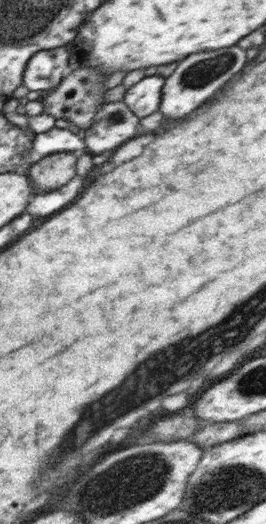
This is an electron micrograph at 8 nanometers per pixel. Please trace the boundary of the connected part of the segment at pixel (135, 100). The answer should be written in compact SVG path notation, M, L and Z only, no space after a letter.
M159 74L144 76L126 89L121 101L138 117L146 117L159 108L163 81Z

